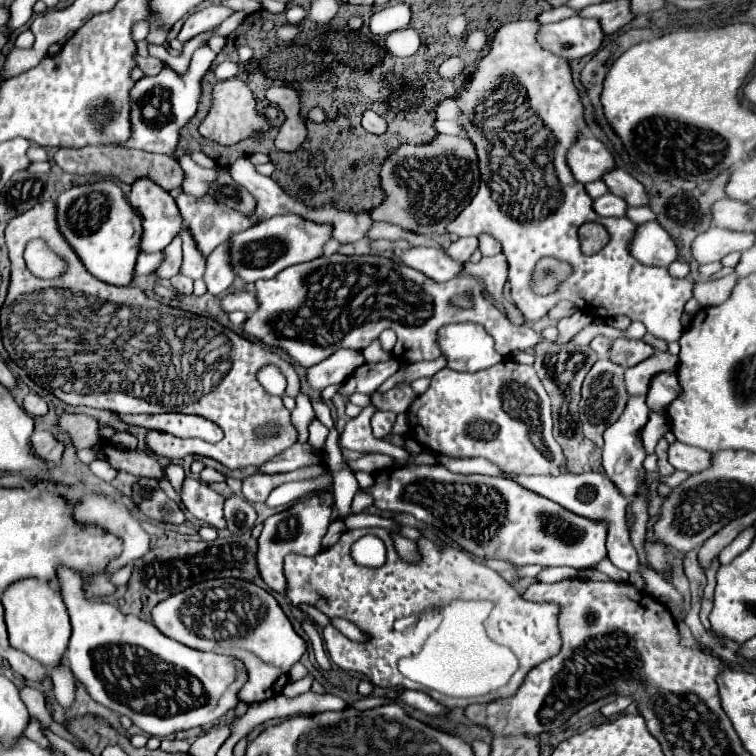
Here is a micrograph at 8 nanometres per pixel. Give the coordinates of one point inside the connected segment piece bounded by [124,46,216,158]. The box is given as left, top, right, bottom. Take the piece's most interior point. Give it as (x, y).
(162, 105)

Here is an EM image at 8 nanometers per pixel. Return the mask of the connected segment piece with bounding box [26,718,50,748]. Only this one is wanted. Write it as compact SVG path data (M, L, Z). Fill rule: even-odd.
M30 718L30 724L26 726L26 738L30 738L30 740L36 740L40 746L44 746L44 748L48 748L50 746L50 742L48 742L48 738L44 736L44 732L42 732L42 724L38 722L38 718Z

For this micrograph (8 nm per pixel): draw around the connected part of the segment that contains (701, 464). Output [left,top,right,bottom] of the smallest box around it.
[668,442,712,474]

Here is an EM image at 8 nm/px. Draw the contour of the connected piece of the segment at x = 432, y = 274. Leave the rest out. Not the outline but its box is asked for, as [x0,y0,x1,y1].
[396,248,462,282]

